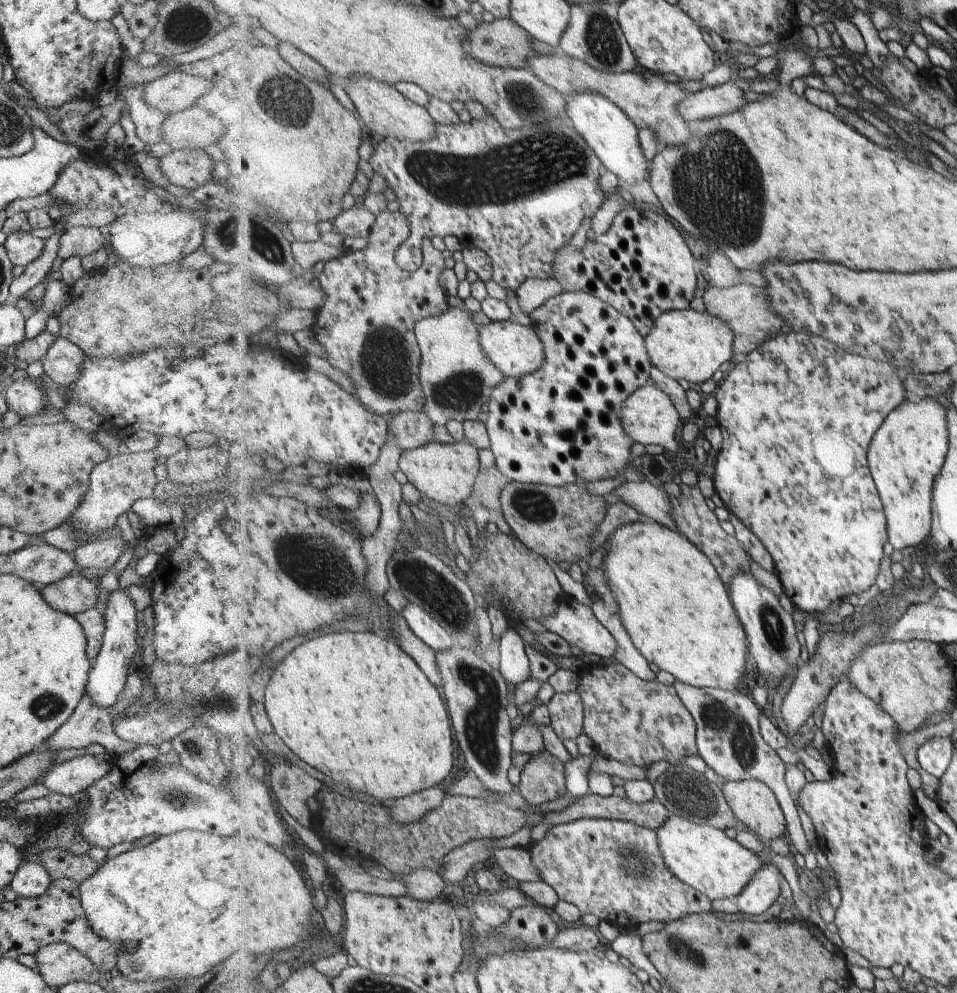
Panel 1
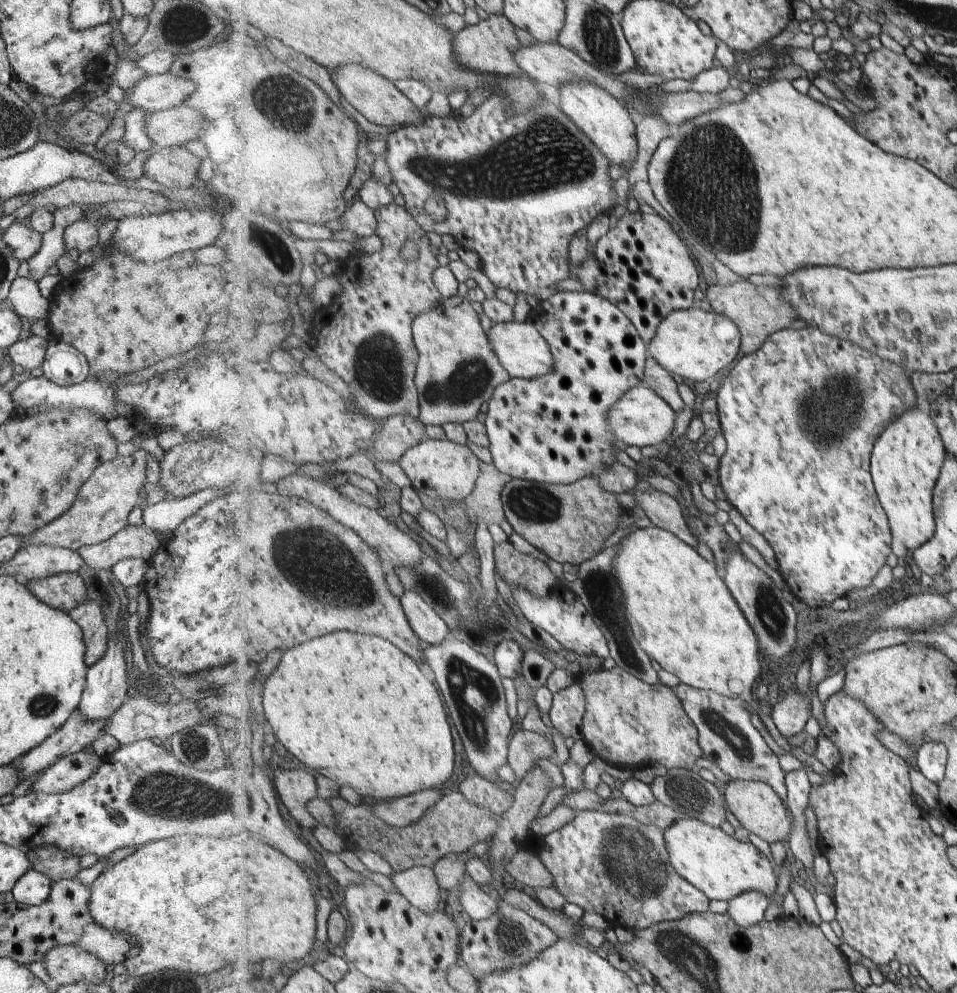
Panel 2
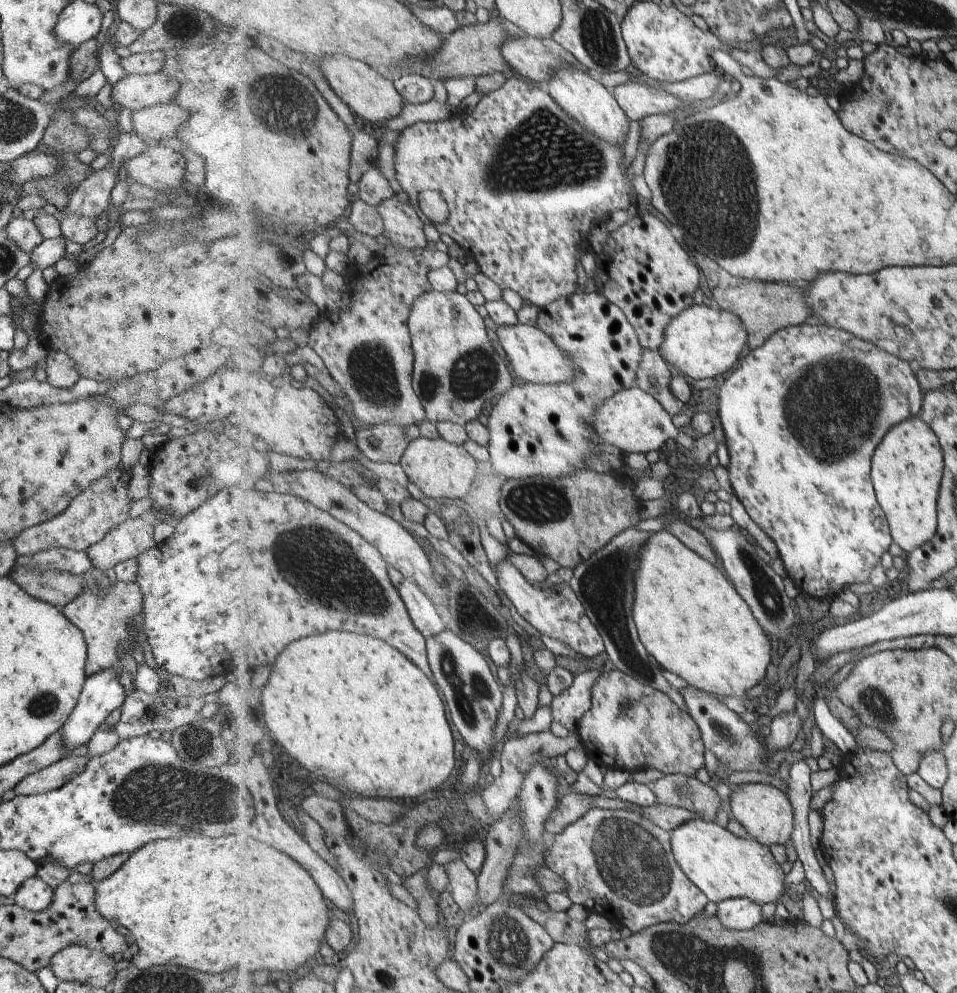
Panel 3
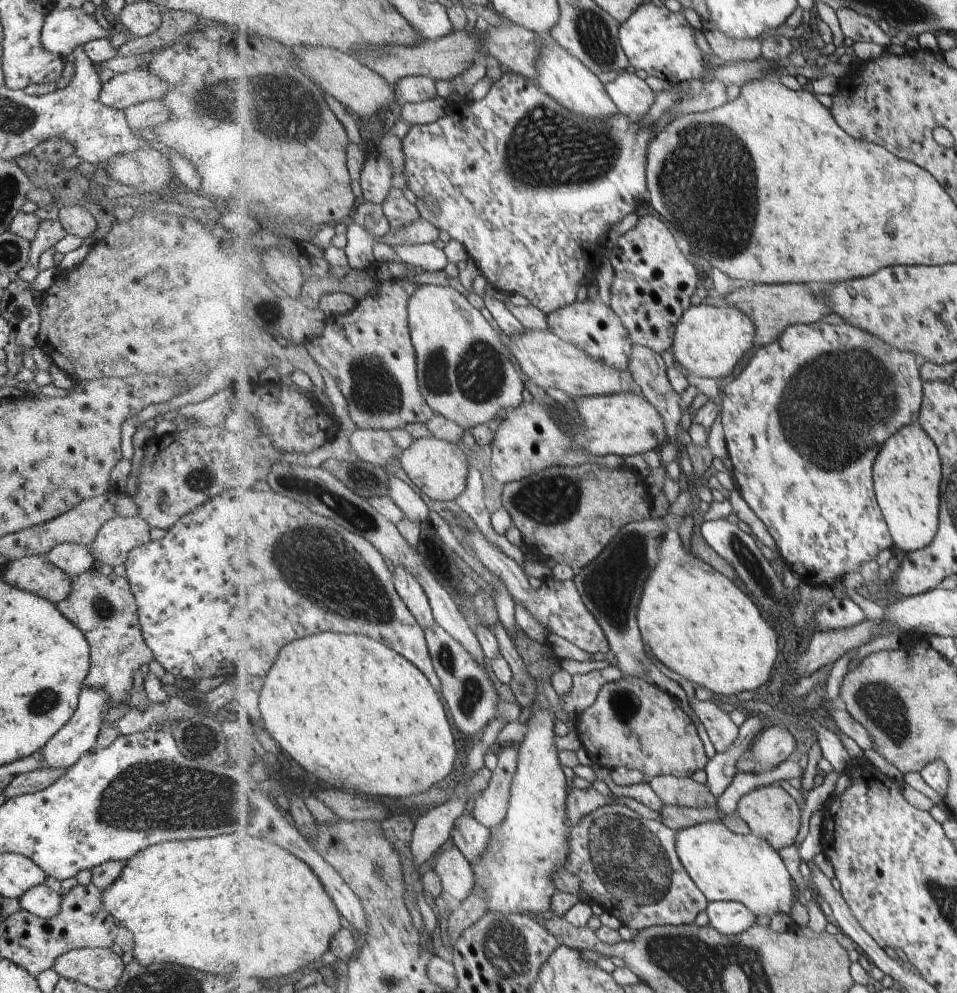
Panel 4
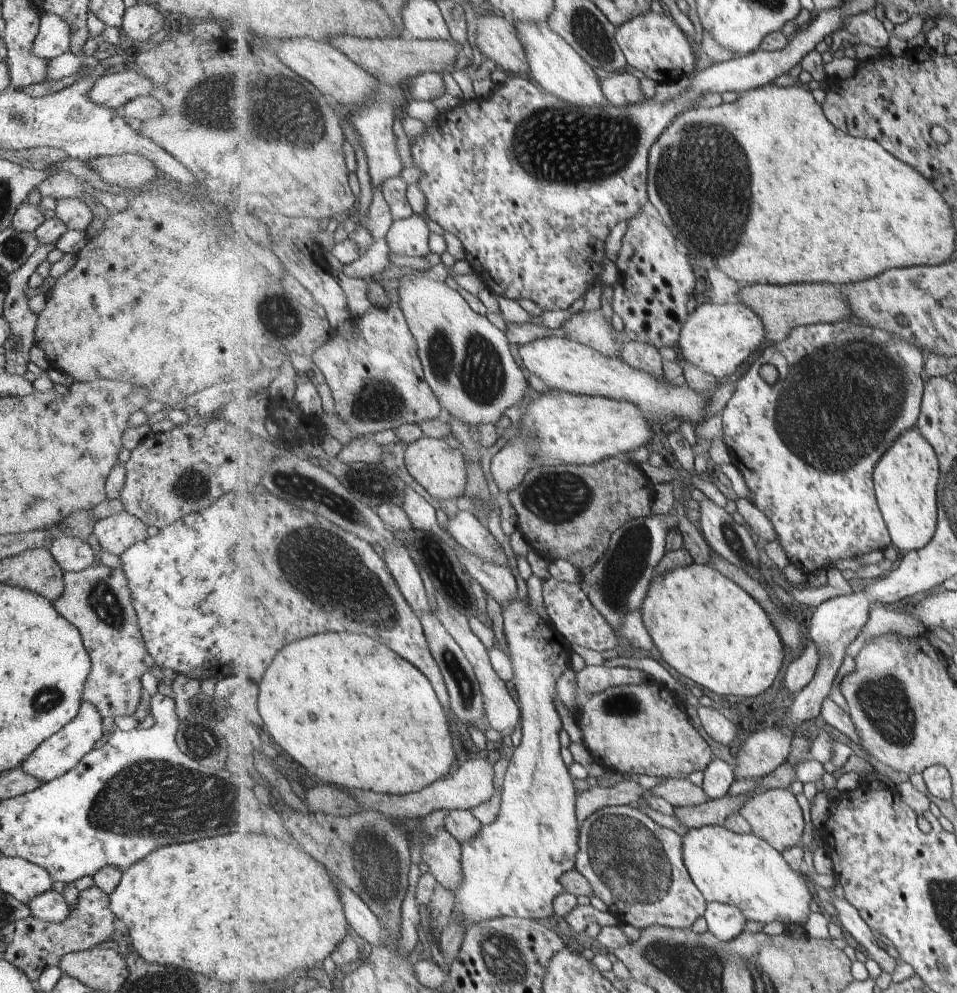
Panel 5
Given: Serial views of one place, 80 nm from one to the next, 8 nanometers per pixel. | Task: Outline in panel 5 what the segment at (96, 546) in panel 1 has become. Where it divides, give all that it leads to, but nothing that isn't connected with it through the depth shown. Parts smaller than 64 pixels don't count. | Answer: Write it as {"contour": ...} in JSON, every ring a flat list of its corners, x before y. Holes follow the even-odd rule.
{"contour":[[125,511,95,520,91,532,99,549,118,557,129,546,147,537,143,522]]}

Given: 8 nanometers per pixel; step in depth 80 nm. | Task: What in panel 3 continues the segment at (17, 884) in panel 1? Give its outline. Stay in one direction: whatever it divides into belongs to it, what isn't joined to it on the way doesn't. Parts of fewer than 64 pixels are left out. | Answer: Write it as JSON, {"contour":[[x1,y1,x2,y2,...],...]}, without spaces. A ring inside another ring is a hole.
{"contour":[[37,875,21,882,11,896,11,902,30,911,40,911,47,908,51,899,52,888]]}

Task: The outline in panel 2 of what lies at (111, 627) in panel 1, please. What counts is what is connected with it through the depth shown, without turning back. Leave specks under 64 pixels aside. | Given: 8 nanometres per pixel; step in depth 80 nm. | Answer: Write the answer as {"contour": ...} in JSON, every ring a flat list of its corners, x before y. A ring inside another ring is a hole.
{"contour":[[125,605,121,606,115,621,116,635,108,636,101,658,98,658,95,664,89,665,86,669,85,686,76,708,84,719,107,719,122,705,126,698,126,690,129,684,127,683,128,669,125,665,123,648,125,648,125,643,128,640,125,620,131,615,131,612]]}

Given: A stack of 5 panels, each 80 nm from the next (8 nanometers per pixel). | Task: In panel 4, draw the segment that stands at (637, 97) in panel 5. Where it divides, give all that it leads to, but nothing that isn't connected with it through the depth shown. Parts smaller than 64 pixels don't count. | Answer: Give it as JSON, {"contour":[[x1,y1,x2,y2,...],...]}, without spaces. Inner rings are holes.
{"contour":[[632,69,623,71,613,82,605,84,605,88,622,114,639,121,649,114,657,96]]}

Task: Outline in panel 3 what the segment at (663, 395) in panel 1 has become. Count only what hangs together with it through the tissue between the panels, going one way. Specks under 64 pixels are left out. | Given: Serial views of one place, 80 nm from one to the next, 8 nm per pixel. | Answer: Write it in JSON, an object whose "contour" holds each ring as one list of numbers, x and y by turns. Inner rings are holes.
{"contour":[[639,386,622,390,607,399,598,409,594,420,598,442,602,447,616,446,622,454,631,452,659,451,667,440,675,440,680,430,673,424,672,414,652,394]]}

